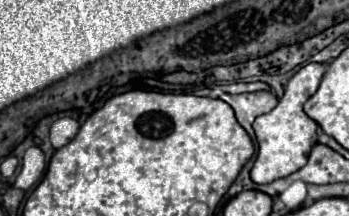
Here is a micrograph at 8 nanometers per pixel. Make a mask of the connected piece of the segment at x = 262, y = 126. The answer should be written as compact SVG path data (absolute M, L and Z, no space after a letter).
M308 63L304 65L286 85L284 95L280 99L280 103L266 115L256 117L254 121L254 133L256 133L256 141L258 141L258 155L252 167L252 181L258 185L266 185L272 183L276 179L284 179L288 175L292 175L294 171L302 169L308 161L308 153L316 141L316 131L318 125L304 113L302 105L318 91L320 81L324 77L326 65L322 63Z

